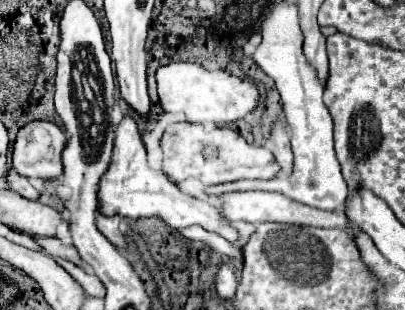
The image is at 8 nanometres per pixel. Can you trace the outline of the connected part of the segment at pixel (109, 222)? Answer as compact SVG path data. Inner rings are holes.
M97 205L97 227L99 227L99 231L103 231L103 233L107 235L107 239L109 239L115 247L123 247L123 245L125 245L125 239L123 239L123 235L119 233L119 221L121 221L119 215L105 217L105 215L99 211L99 205Z

